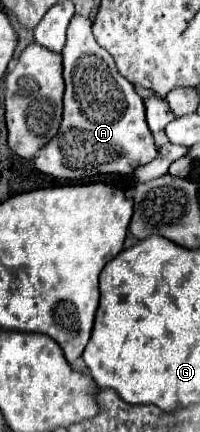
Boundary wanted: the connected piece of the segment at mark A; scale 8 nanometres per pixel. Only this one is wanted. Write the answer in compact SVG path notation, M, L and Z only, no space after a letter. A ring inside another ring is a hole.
M73 16L69 22L67 44L63 48L63 78L67 86L63 98L63 122L59 134L45 148L41 148L35 158L35 168L39 172L63 180L79 180L95 174L133 174L135 168L145 166L157 158L159 150L145 122L143 100L135 92L133 84L119 74L115 60L95 42L91 32L91 20L85 16Z

